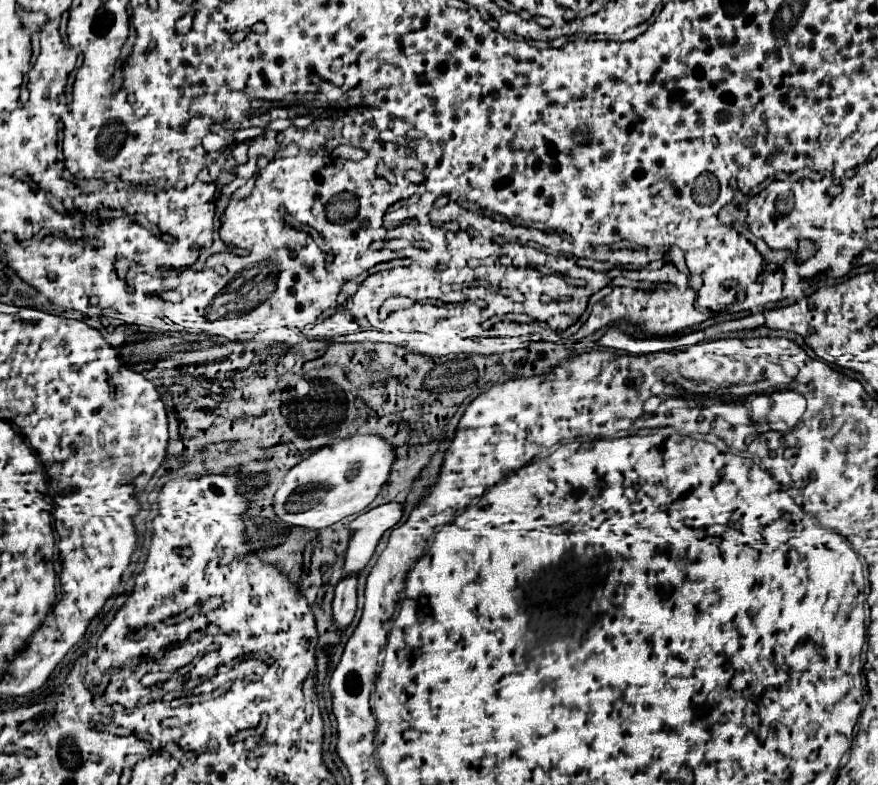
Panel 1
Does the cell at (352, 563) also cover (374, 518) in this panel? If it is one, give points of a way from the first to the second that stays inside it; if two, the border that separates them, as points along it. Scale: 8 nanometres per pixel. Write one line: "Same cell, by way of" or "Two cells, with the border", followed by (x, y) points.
Same cell, by way of (360, 541)

